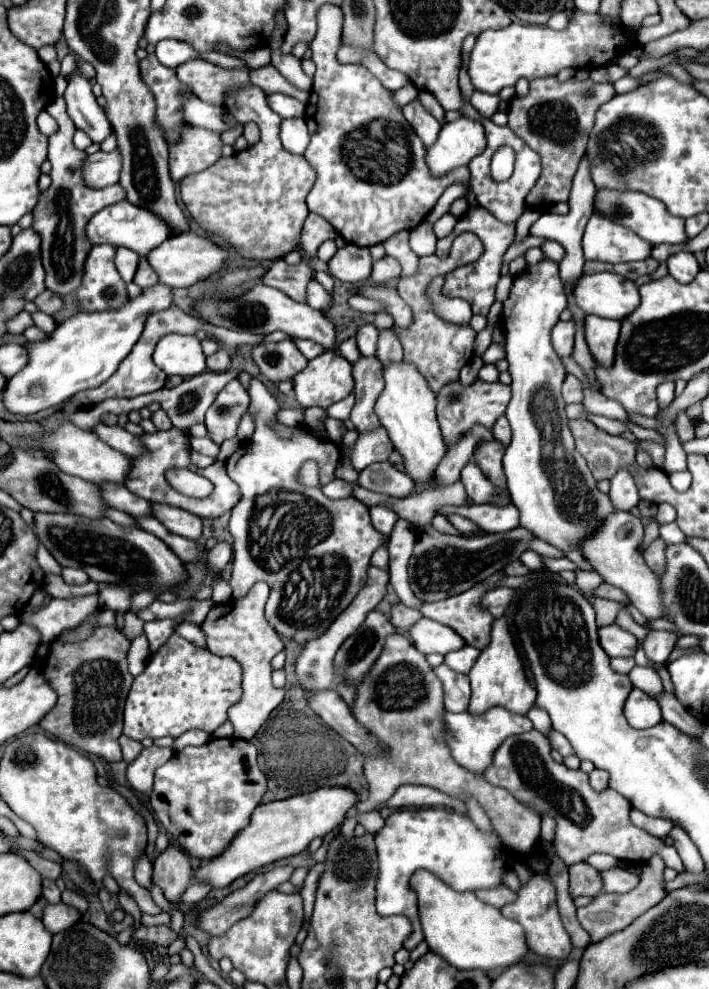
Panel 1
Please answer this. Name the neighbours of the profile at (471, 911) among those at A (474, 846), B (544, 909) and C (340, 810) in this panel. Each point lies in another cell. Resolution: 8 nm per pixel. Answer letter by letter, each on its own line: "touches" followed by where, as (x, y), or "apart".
A: touches (416, 898)
B: touches (518, 923)
C: apart

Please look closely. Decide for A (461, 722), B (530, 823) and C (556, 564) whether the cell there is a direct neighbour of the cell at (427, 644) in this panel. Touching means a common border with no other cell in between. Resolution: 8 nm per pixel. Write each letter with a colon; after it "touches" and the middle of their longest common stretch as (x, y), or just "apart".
A: apart
B: touches (414, 645)
C: apart

